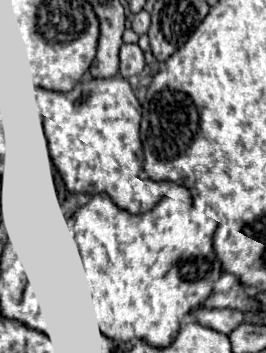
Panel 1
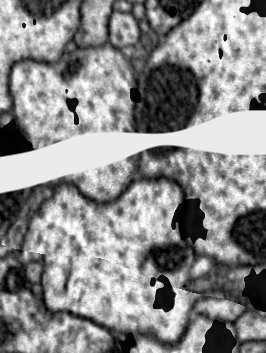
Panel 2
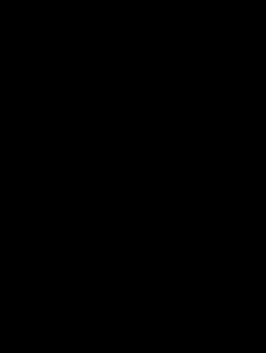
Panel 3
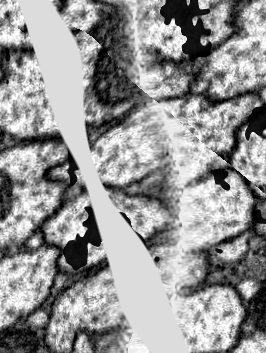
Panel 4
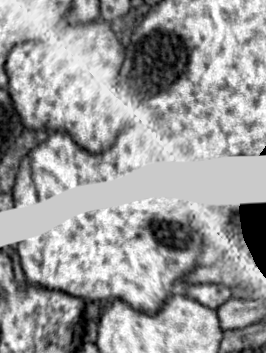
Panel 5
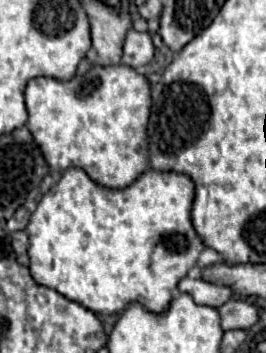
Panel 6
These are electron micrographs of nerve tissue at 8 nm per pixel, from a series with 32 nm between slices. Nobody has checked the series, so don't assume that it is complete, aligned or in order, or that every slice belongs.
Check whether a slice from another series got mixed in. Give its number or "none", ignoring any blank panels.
4

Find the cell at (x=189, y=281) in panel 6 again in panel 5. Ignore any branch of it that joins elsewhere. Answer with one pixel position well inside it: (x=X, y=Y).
(x=215, y=296)

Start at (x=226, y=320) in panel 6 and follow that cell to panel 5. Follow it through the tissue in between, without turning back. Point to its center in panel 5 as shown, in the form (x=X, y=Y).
(x=238, y=313)

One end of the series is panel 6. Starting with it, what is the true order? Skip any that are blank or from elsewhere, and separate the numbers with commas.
6, 2, 1, 5

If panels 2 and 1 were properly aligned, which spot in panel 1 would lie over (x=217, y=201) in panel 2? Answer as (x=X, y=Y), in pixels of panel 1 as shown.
(x=224, y=204)

